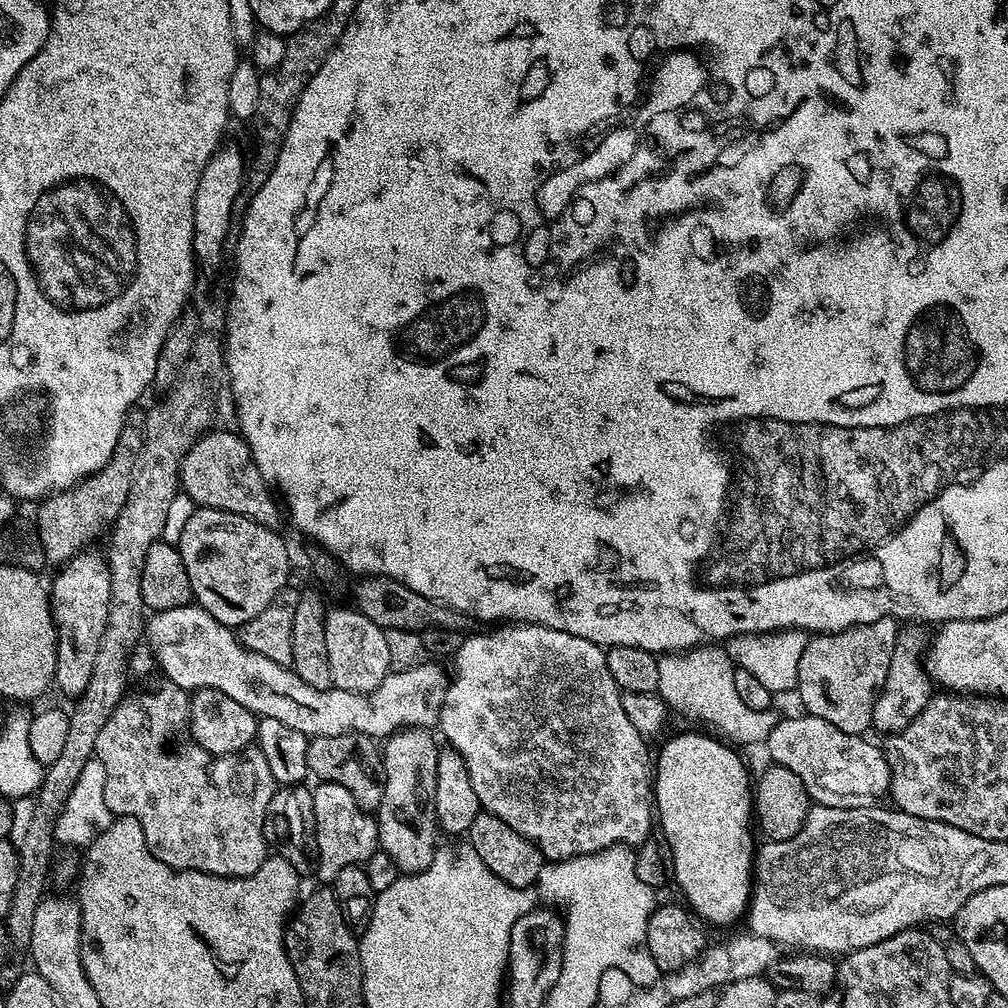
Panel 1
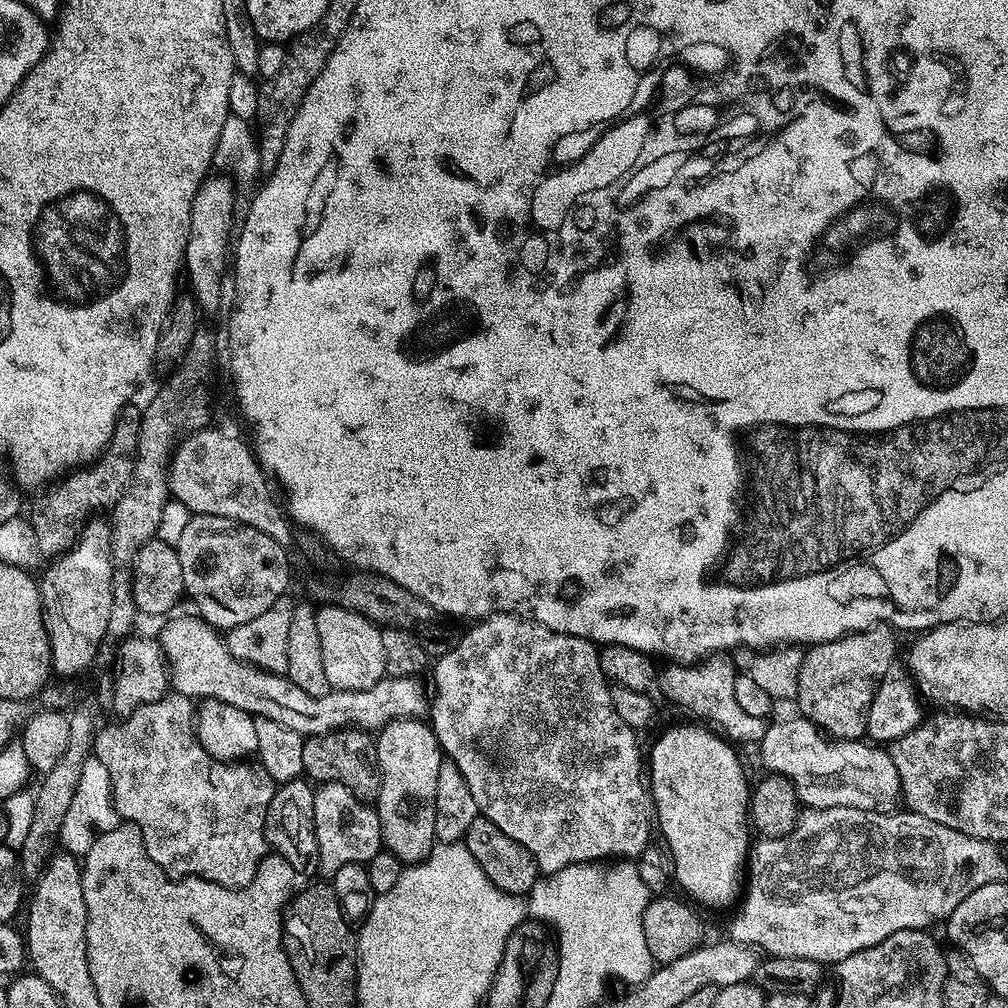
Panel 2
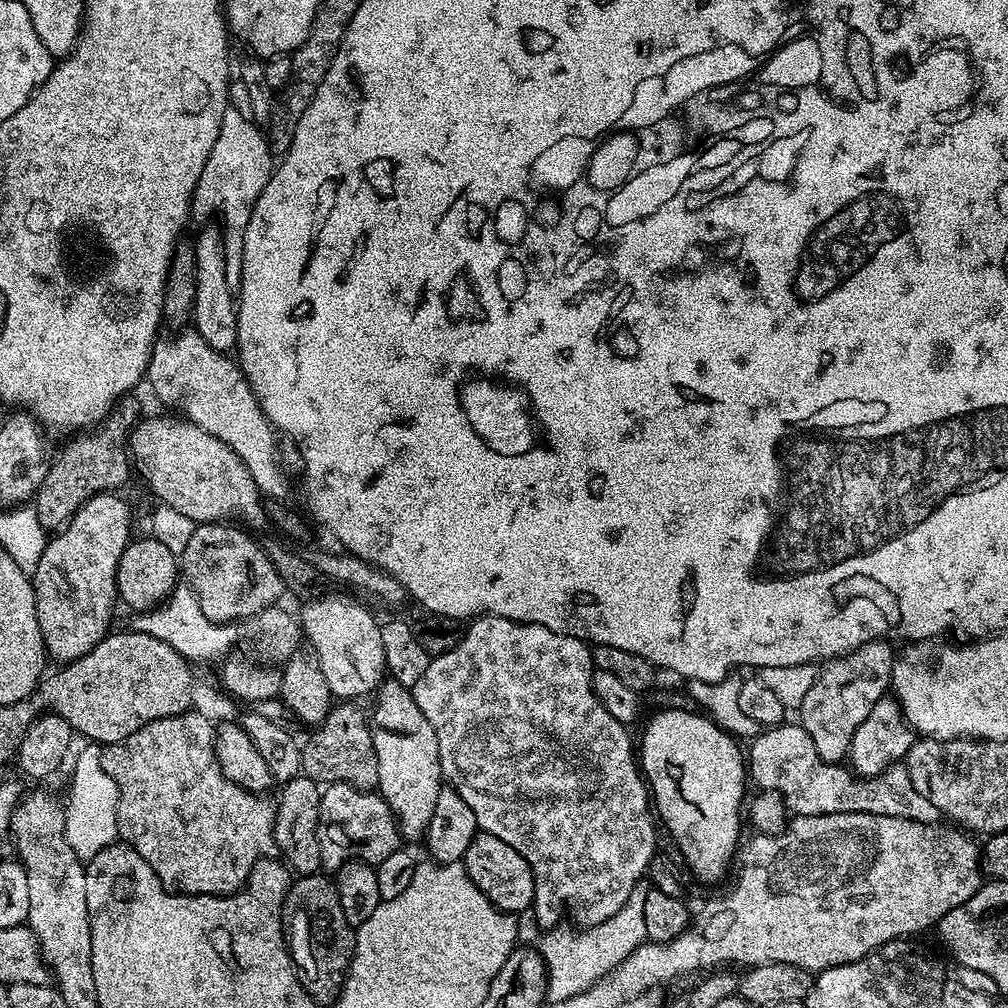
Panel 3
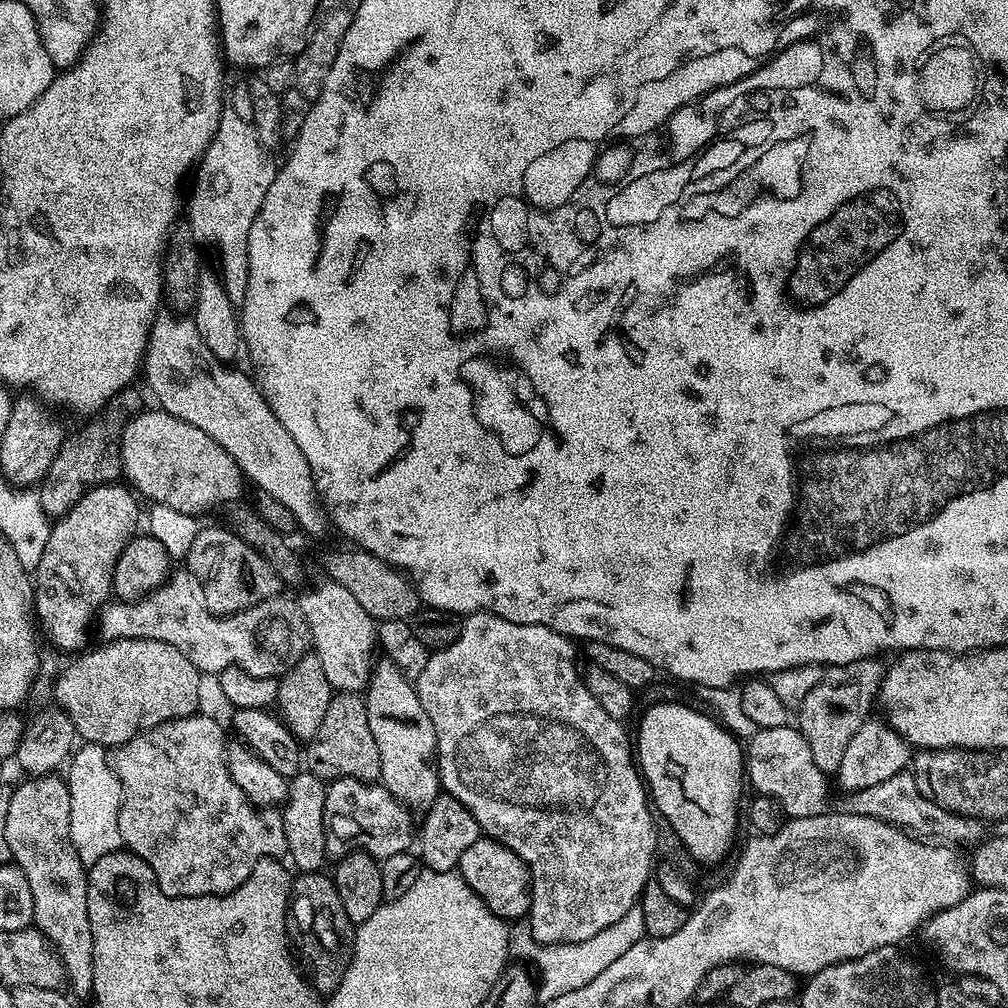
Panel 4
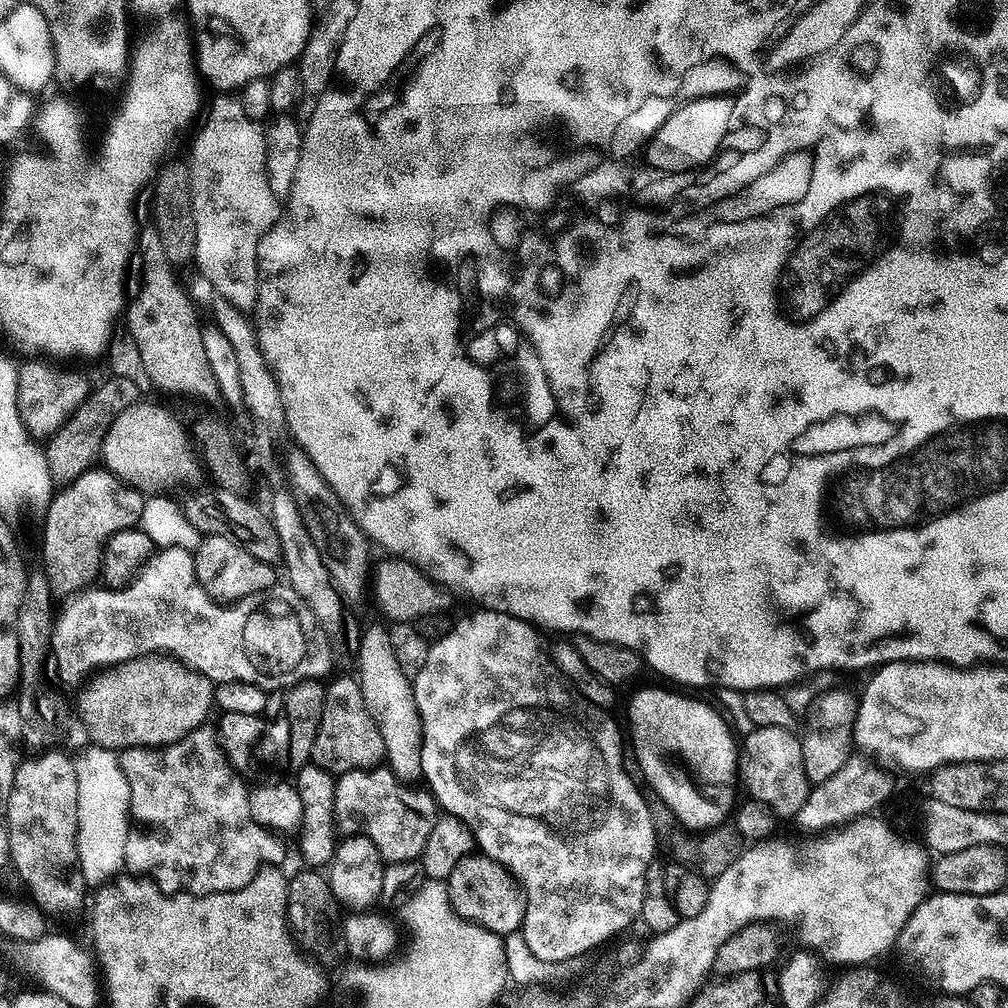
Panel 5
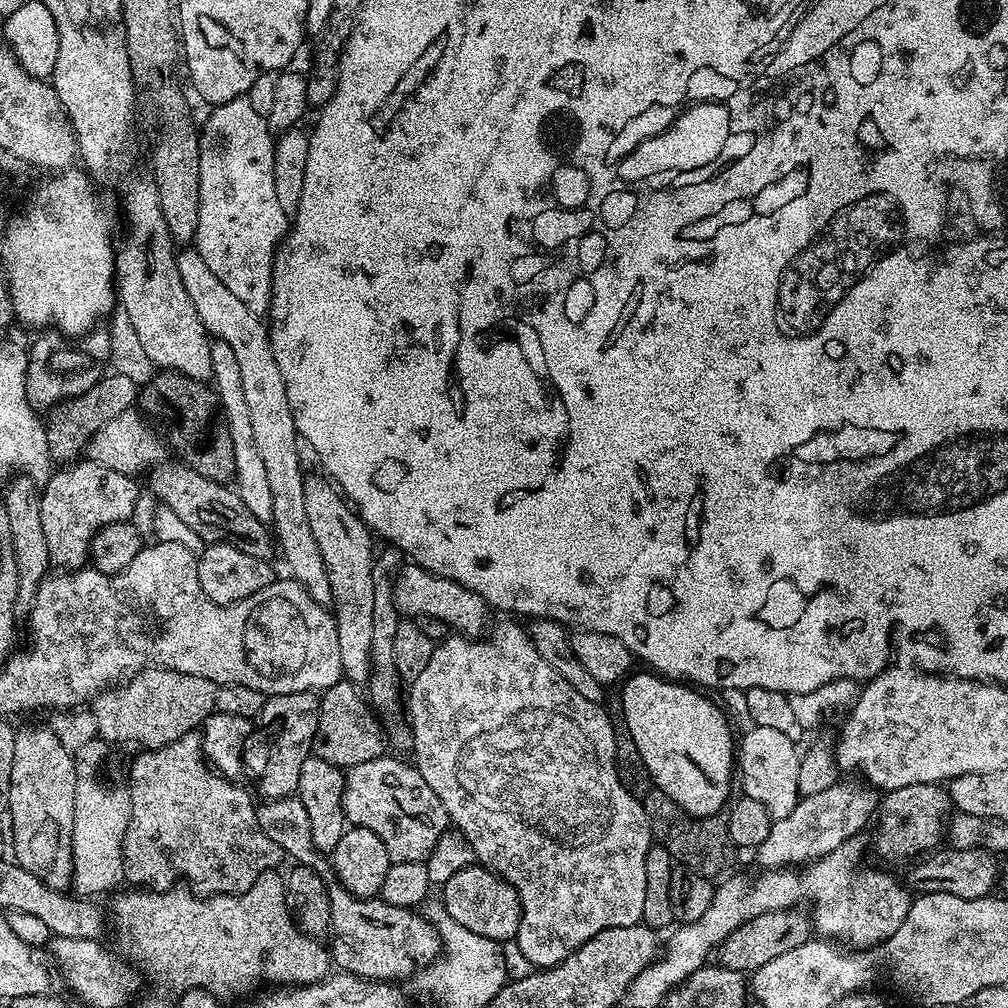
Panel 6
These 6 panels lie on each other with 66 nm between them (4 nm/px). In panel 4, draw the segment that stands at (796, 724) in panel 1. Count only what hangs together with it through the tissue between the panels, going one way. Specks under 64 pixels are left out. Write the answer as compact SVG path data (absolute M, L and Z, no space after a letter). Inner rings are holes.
M799 727L761 728L746 744L746 780L753 784L759 795L780 805L780 811L788 818L818 816L825 811L824 799L828 796L826 774L814 766L810 746ZM908 770L894 774L894 778L886 778L886 782L880 782L878 786L849 795L847 799L847 811L853 816L878 818L882 822L901 828L916 840L927 840L930 844L945 846L968 844L967 846L972 846L985 839L986 836L985 821L973 816L963 816L938 806L932 801L931 796L923 796L920 793L915 775Z

